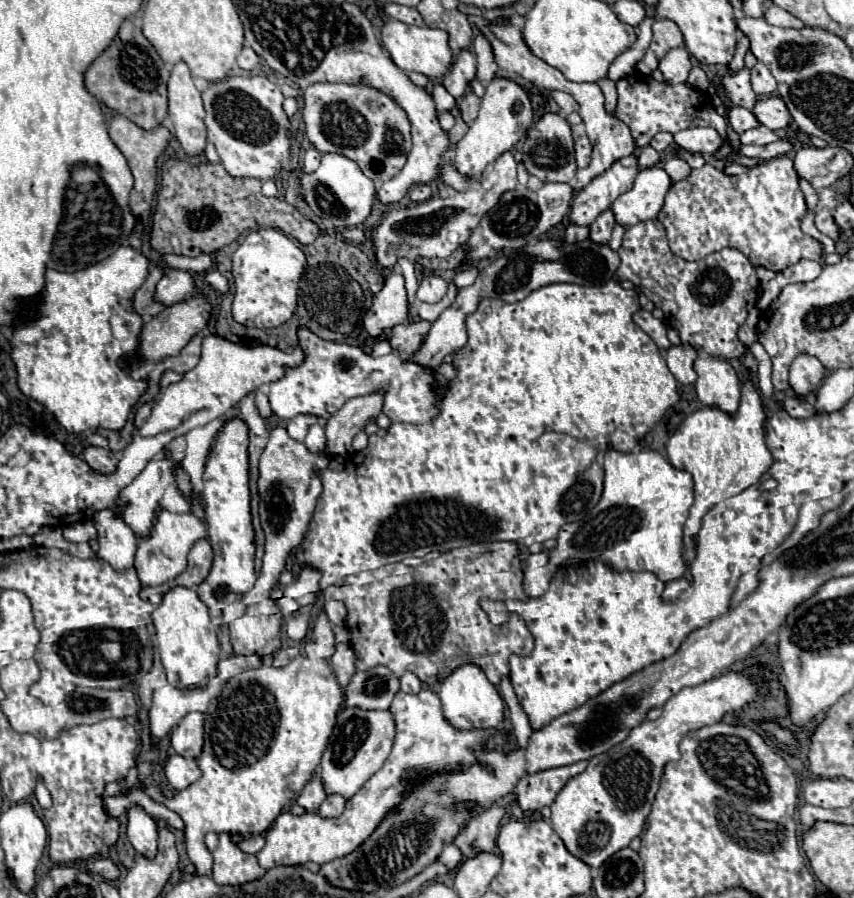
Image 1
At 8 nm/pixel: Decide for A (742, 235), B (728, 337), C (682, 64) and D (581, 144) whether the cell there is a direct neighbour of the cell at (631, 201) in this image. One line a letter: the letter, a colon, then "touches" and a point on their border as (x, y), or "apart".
A: touches (663, 201)
B: touches (641, 221)
C: apart
D: apart

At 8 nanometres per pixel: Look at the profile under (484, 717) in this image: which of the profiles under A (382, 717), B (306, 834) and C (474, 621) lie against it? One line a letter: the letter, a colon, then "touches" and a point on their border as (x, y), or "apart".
A: apart
B: touches (457, 727)
C: touches (475, 664)

